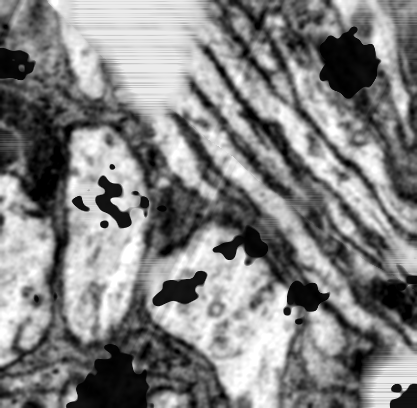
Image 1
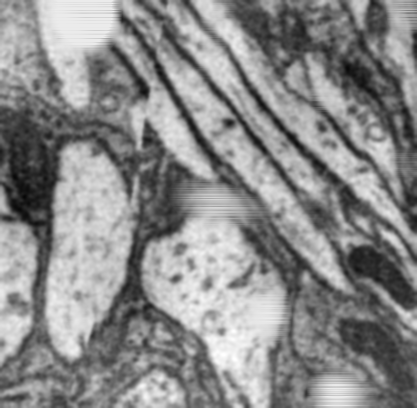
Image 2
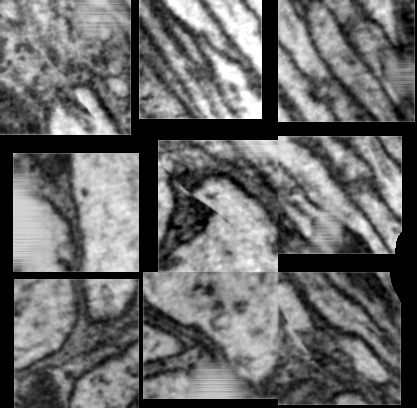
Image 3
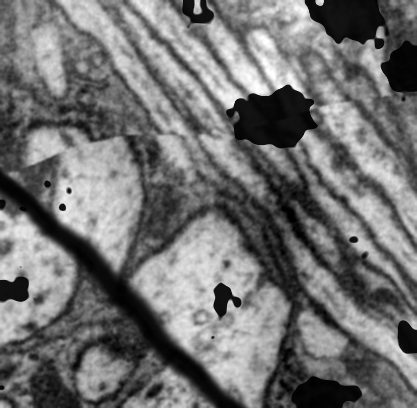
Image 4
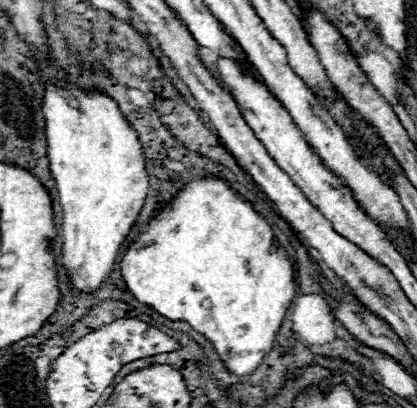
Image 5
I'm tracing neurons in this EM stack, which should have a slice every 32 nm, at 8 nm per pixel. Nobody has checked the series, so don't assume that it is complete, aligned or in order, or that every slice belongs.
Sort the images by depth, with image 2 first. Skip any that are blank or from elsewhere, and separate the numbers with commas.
2, 1, 4, 3, 5

